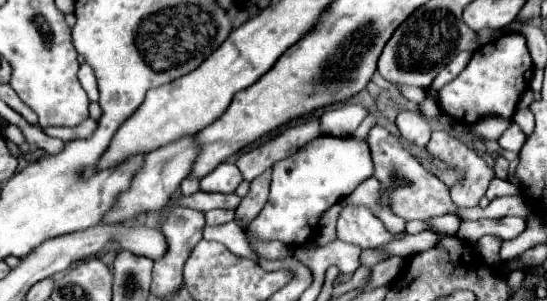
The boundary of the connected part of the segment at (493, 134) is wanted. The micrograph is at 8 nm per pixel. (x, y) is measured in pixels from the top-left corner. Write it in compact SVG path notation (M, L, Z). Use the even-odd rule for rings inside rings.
M498 116L496 118L484 118L476 124L472 134L480 136L484 140L498 140L510 124L512 124L510 118L498 118Z

